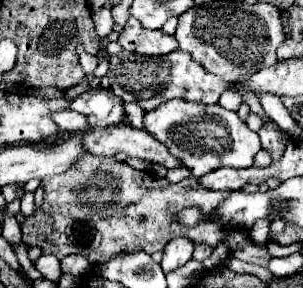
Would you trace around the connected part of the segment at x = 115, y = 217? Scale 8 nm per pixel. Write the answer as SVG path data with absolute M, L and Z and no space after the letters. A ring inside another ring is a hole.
M83 154L67 172L45 180L43 206L39 206L33 216L25 218L21 232L25 232L23 238L27 246L39 246L43 254L53 254L59 260L69 254L83 254L91 260L91 264L103 264L117 252L135 248L153 254L163 250L171 238L185 236L195 244L207 244L211 248L225 242L233 258L267 266L271 260L267 246L257 246L249 230L237 226L229 228L215 218L215 208L227 196L229 192L217 192L201 186L193 176L171 184L153 172L135 170L115 158ZM193 206L201 210L203 220L195 228L189 228L179 222L179 212Z

